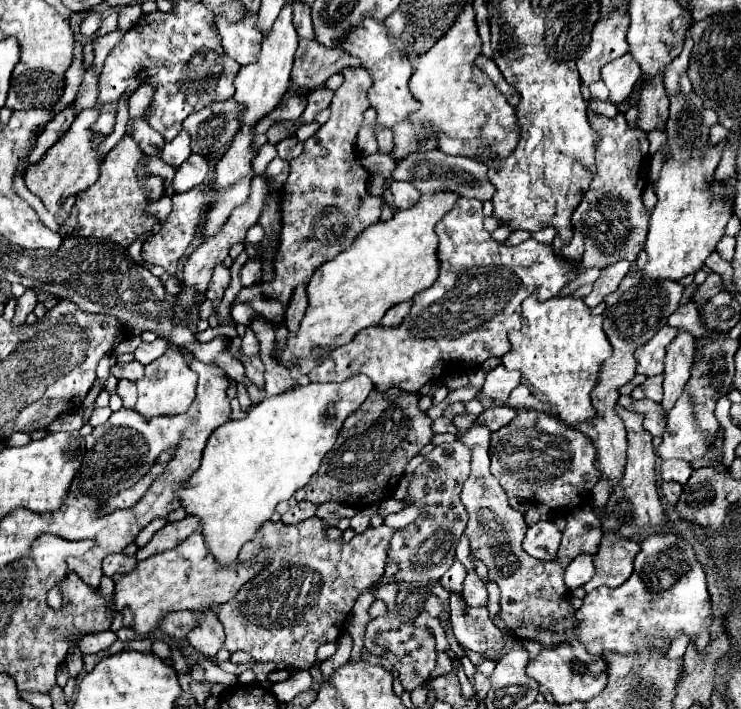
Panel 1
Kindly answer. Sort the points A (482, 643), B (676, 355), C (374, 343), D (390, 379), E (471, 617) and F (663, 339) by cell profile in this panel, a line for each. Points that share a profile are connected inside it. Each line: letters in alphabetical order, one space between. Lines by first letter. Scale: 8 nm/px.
A E
B
C D
F

